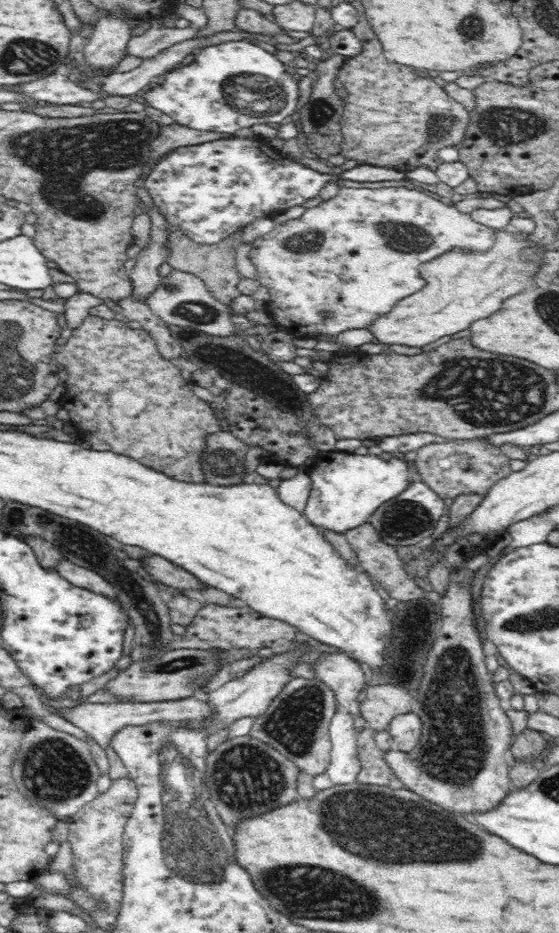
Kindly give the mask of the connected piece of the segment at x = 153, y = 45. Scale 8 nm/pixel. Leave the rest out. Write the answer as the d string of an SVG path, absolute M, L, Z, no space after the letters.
M162 18L151 20L152 28L142 36L134 36L128 42L128 55L139 56L142 59L153 58L158 52L195 38L200 34L200 26L188 26L187 28L164 28Z

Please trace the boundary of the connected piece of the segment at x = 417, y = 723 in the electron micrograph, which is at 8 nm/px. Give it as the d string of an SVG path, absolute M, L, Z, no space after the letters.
M418 712L395 716L390 721L387 730L398 750L410 752L422 738L422 718L418 716Z

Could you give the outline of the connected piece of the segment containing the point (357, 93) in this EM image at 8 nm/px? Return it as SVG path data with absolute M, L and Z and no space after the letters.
M378 38L369 39L362 44L362 51L356 56L352 56L345 61L345 64L340 68L337 79L343 85L345 90L344 98L344 114L340 120L341 135L337 141L337 148L340 151L340 155L345 160L356 160L358 165L370 165L382 168L391 168L403 173L407 173L409 170L414 170L418 166L425 166L435 170L435 168L442 162L442 158L438 155L439 151L445 147L456 147L461 145L465 140L466 128L469 123L469 111L467 111L459 102L456 102L446 91L442 88L442 83L435 79L422 78L422 76L416 76L412 72L410 67L406 67L397 63L390 63L384 56L383 46L378 42Z

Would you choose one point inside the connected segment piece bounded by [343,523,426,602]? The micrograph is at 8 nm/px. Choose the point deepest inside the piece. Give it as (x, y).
(381, 561)

